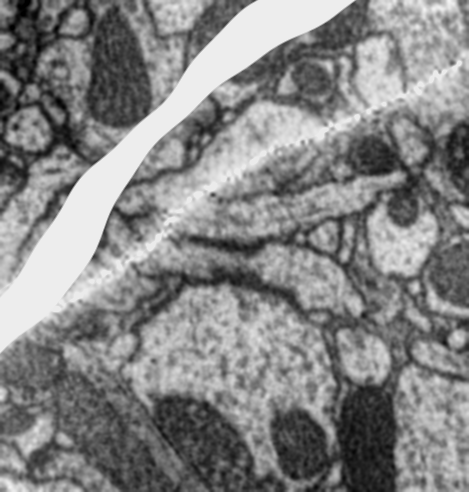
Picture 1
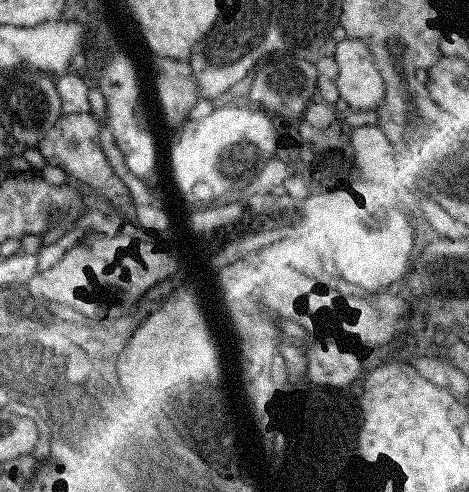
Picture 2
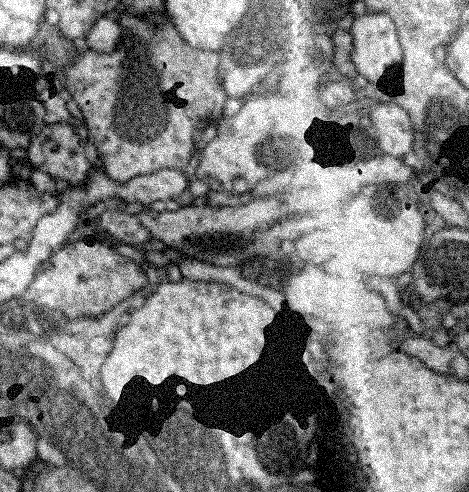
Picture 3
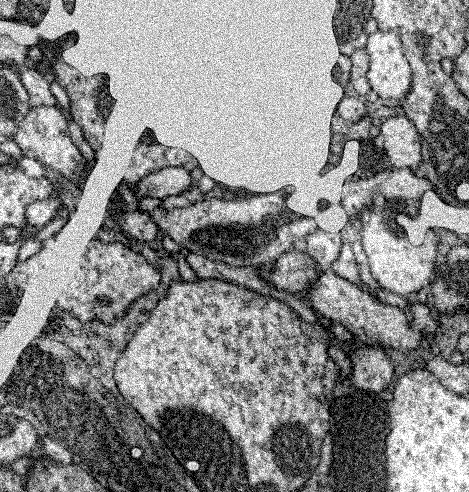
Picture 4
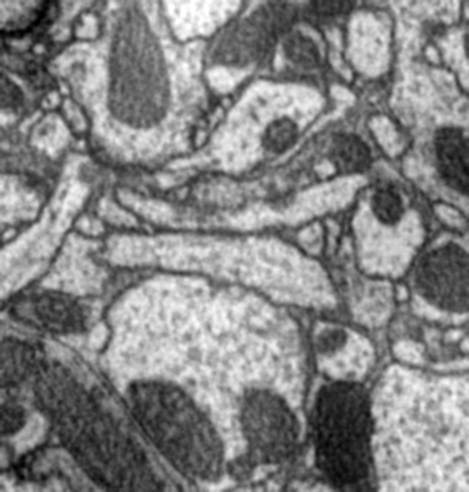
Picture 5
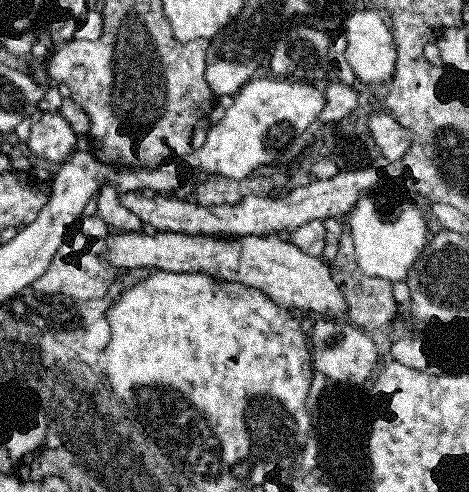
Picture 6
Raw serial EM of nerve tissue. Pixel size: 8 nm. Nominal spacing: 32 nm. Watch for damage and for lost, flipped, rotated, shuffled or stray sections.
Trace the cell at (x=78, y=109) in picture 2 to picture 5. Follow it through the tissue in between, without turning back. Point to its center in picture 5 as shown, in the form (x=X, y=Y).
(x=52, y=101)

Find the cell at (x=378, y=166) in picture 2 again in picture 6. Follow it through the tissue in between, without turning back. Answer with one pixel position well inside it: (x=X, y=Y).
(x=394, y=142)

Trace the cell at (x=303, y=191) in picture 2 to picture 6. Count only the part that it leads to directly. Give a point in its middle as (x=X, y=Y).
(x=324, y=169)

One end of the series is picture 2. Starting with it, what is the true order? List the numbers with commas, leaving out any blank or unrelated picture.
2, 4, 3, 1, 6, 5

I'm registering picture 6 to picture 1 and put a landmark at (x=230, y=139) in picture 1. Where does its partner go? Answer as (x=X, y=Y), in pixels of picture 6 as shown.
(x=232, y=125)

